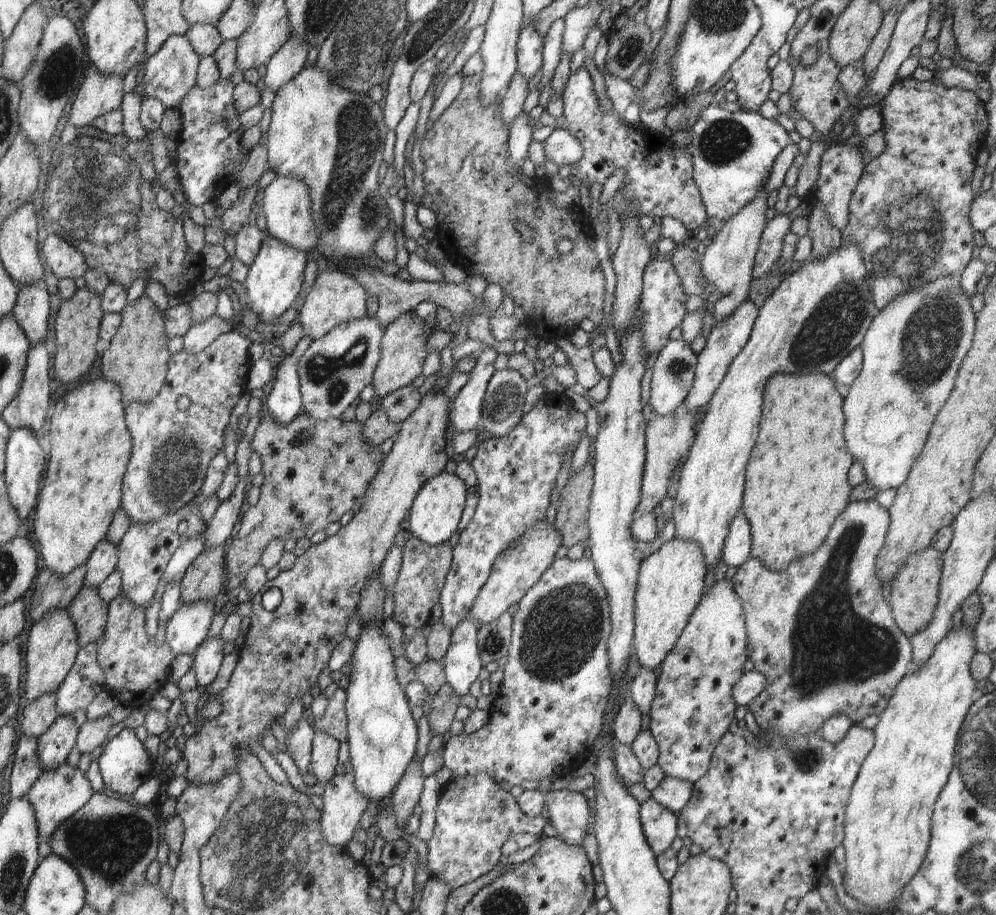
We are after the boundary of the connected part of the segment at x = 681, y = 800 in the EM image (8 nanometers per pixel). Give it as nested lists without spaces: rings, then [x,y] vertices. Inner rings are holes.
[[[666,776],[660,786],[652,792],[651,798],[668,808],[672,814],[679,816],[692,797],[692,788],[693,784],[688,780],[676,780]]]

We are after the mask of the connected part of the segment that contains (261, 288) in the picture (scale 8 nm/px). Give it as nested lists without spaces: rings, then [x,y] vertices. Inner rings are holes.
[[[264,233],[262,246],[243,283],[248,296],[248,310],[258,315],[258,323],[274,324],[277,318],[295,304],[302,290],[304,269],[309,256],[306,252],[294,250],[278,238]]]

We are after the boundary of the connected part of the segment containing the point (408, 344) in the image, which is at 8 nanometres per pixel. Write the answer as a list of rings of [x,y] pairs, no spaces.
[[[412,311],[402,314],[388,328],[385,328],[382,344],[380,344],[380,362],[376,366],[371,383],[376,395],[384,398],[400,388],[412,386],[413,381],[423,372],[428,354],[427,339],[428,337],[424,334],[424,324],[414,318]]]

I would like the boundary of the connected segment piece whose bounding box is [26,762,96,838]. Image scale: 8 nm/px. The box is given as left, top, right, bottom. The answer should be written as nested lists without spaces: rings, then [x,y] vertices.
[[[67,762],[55,769],[44,771],[26,795],[35,812],[39,834],[48,838],[52,836],[56,827],[76,814],[80,808],[84,808],[86,802],[92,798],[95,792],[96,790],[89,784],[85,774],[79,768],[74,768]]]

